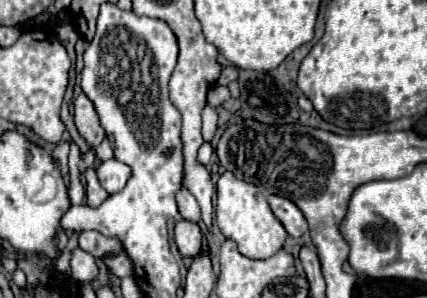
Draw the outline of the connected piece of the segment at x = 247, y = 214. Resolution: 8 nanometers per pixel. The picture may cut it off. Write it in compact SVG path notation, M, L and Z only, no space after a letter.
M223 172L217 180L217 204L215 220L225 238L233 240L243 256L265 260L283 248L287 232L283 224L271 212L267 198L253 186L243 180L237 180L231 172Z

